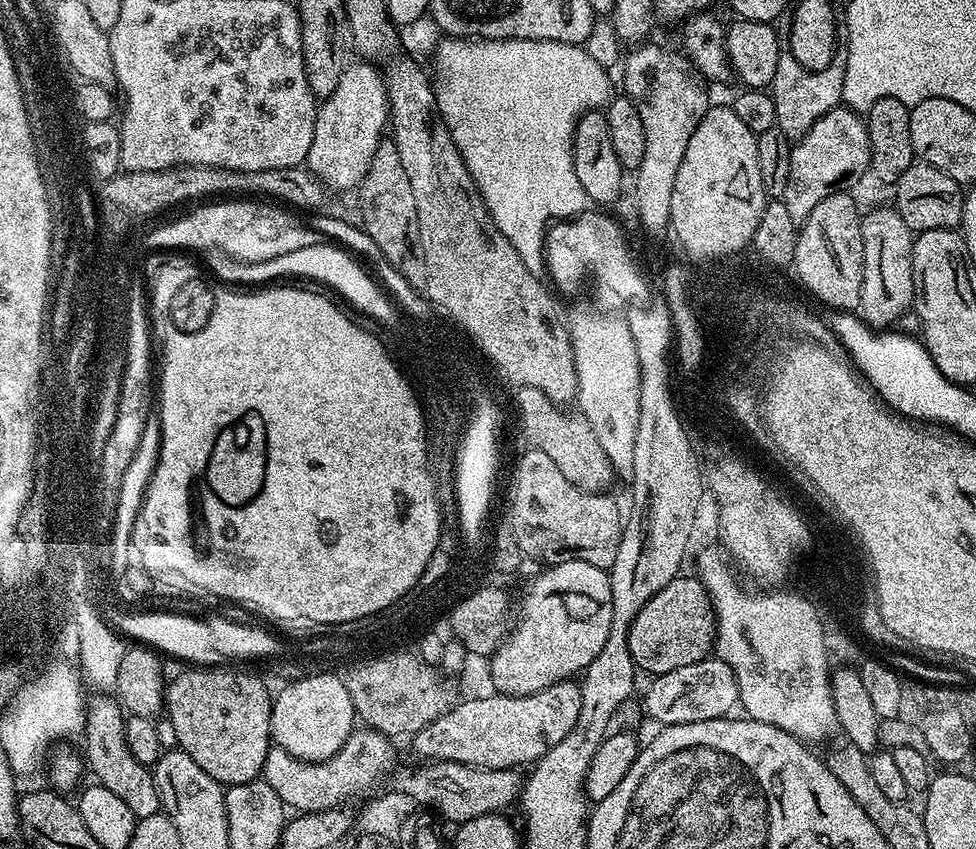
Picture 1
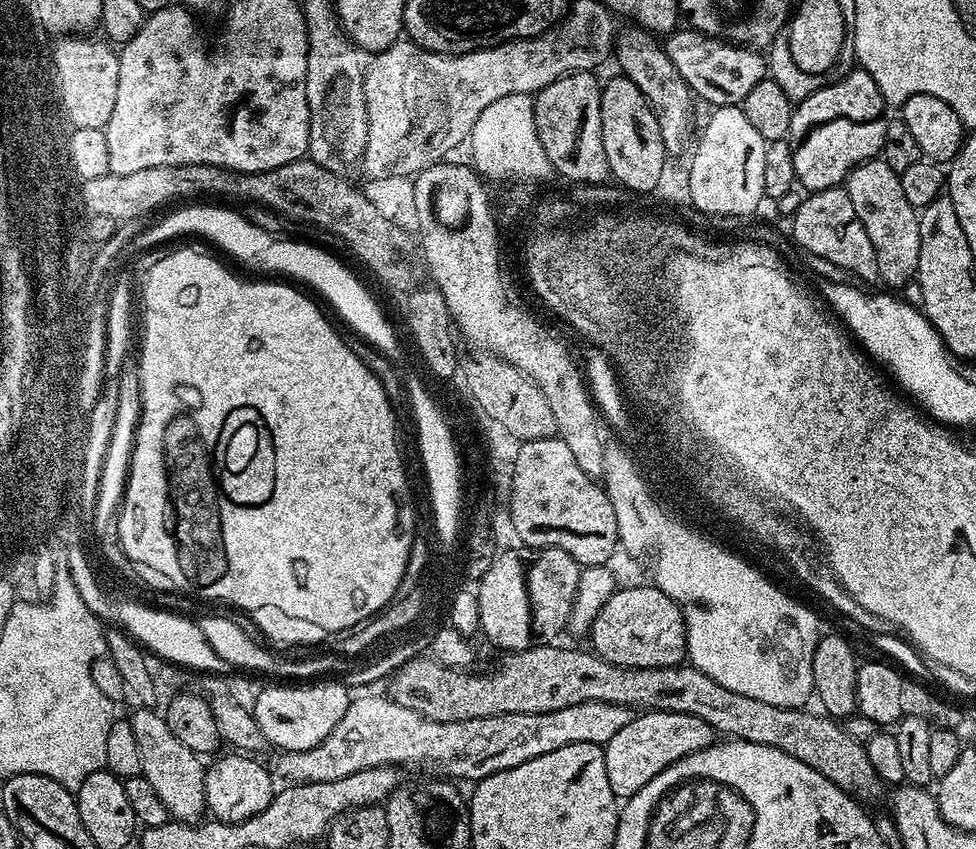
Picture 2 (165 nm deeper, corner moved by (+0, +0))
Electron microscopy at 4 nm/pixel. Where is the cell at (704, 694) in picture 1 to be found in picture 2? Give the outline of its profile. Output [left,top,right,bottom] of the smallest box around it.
[274,696,633,784]

